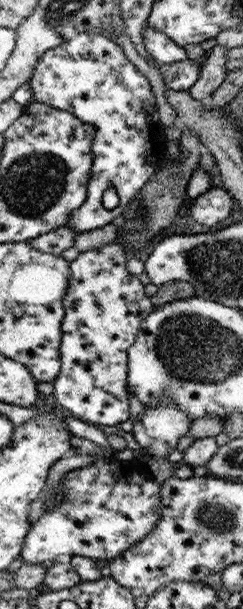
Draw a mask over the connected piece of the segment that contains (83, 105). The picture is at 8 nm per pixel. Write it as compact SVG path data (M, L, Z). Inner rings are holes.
M80 33L64 41L61 45L48 49L29 79L29 86L33 92L35 102L51 105L59 110L65 110L76 118L93 127L94 141L92 142L92 172L88 184L86 201L83 206L71 215L65 225L75 232L87 232L102 228L119 219L125 206L131 198L138 195L141 188L151 180L167 158L168 142L163 137L163 126L160 124L160 115L157 110L155 95L151 91L151 84L147 77L129 61L115 38L107 35ZM109 187L115 188L119 197L119 205L115 209L105 209L102 197Z

